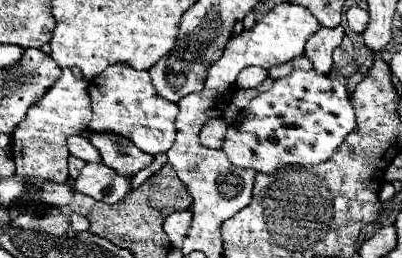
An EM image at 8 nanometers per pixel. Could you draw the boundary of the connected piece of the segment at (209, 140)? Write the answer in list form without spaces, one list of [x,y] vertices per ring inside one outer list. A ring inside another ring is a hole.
[[[211,119],[211,123],[207,123],[207,127],[201,131],[201,143],[209,149],[221,149],[227,127],[229,125],[223,119]]]

